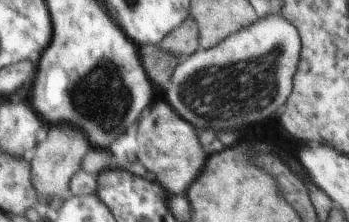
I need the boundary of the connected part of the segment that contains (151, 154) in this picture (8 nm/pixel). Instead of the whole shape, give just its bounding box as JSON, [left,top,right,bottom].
[137,97,209,195]

